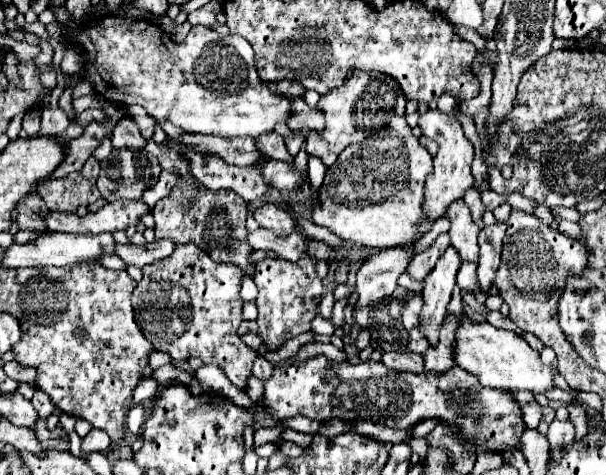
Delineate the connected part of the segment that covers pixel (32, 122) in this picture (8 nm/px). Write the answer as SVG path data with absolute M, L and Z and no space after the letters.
M26 112L24 120L22 120L24 130L28 132L28 136L34 136L40 132L40 116L36 112Z

